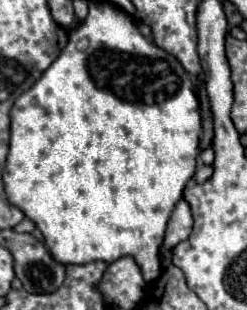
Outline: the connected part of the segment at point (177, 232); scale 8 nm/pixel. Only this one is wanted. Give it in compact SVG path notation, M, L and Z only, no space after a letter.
M179 199L175 205L175 211L171 213L163 245L167 250L171 250L177 244L185 241L191 235L193 229L193 219L191 219L191 207L185 199Z

